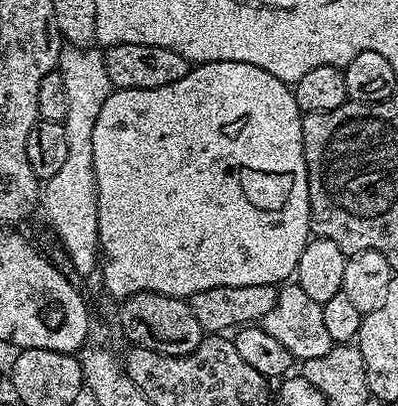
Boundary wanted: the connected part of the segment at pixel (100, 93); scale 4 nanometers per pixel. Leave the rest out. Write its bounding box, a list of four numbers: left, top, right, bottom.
[41,46,112,276]

